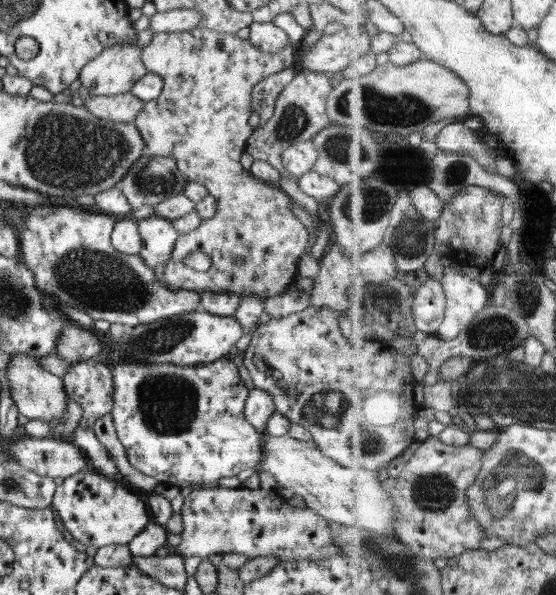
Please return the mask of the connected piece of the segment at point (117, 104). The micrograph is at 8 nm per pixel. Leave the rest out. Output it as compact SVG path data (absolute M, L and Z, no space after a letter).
M131 91L115 95L85 95L83 97L86 109L97 118L116 123L133 123L139 111L144 108L144 102Z

